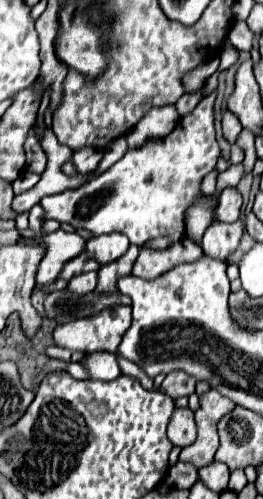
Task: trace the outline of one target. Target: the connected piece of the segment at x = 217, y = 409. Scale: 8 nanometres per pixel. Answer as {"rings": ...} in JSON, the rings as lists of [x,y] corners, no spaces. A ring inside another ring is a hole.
{"rings":[[[209,390],[201,396],[201,406],[195,410],[195,422],[197,422],[197,440],[189,444],[185,450],[181,450],[179,460],[191,462],[195,468],[209,466],[213,462],[213,456],[219,446],[217,436],[217,420],[229,412],[235,404],[229,402],[225,396],[221,396],[217,390]]]}

